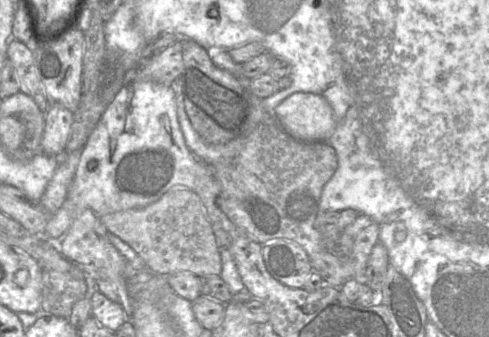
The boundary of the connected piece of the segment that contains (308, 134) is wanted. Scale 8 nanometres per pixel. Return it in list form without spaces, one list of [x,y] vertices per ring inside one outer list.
[[[307,92],[287,97],[278,104],[274,114],[287,132],[303,141],[327,142],[337,124],[327,100]]]

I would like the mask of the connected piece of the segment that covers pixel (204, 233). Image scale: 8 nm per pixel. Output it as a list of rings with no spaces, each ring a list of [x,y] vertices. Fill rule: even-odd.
[[[176,187],[148,206],[108,213],[100,219],[108,232],[132,247],[148,272],[159,275],[193,273],[198,277],[221,273],[220,249],[213,226],[194,190]]]

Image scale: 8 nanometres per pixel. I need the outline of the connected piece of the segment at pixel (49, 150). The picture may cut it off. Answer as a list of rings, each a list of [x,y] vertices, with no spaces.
[[[50,104],[45,111],[44,132],[40,151],[56,157],[66,152],[73,113],[60,104]]]

